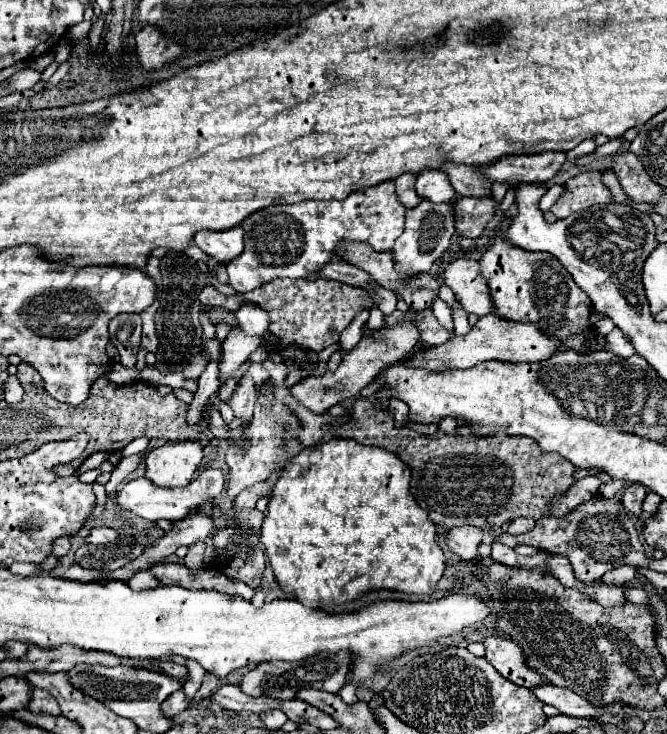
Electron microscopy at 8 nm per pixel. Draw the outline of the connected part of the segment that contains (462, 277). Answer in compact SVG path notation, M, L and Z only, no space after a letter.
M473 258L451 260L443 270L443 284L447 284L461 306L477 316L493 312L489 290L479 270L479 262Z

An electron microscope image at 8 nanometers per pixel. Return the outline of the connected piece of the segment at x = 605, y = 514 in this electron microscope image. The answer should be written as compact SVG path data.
M593 496L589 502L581 502L571 514L563 518L541 518L537 520L535 528L521 534L513 536L513 546L515 544L527 544L535 546L543 552L559 552L565 554L575 570L575 576L579 580L591 582L599 580L605 572L623 566L623 564L633 564L647 568L649 560L643 554L643 546L639 542L639 534L631 520L627 518L621 500L617 498L603 498L603 496Z

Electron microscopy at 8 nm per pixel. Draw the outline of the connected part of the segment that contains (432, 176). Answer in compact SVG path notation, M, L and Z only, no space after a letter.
M423 170L417 176L417 194L419 198L429 198L431 202L449 202L455 198L447 176L439 170Z

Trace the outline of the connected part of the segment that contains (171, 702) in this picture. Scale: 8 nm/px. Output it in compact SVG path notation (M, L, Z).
M183 690L173 692L173 694L171 694L163 704L161 704L161 712L163 712L165 716L169 716L169 718L181 714L181 712L187 710L187 708L189 708L189 700L185 698Z

